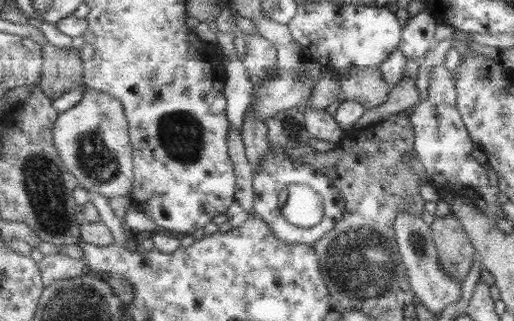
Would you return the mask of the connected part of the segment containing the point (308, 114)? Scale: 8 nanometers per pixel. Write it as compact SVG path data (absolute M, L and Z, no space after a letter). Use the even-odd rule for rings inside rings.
M307 107L305 110L306 129L312 140L326 140L339 144L345 138L345 130L340 127L333 115L333 109Z

